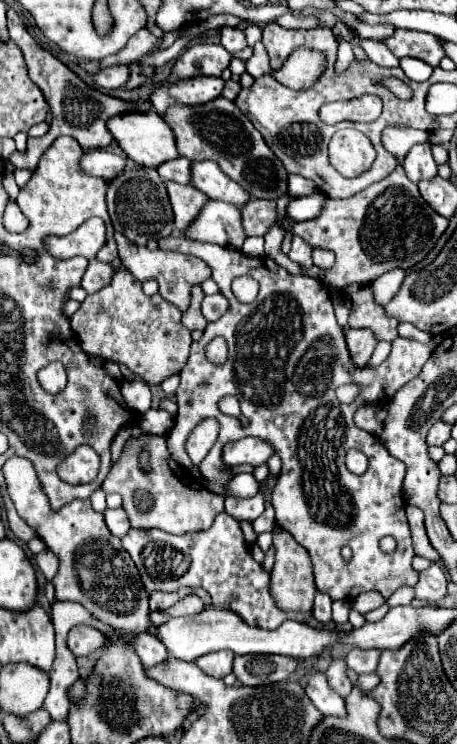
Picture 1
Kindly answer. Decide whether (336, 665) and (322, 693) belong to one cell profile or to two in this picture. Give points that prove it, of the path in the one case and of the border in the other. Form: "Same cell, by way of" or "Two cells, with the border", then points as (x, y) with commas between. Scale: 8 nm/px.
Two cells, with the border (325, 673), (329, 687), (332, 687), (333, 691), (336, 691), (345, 700)

